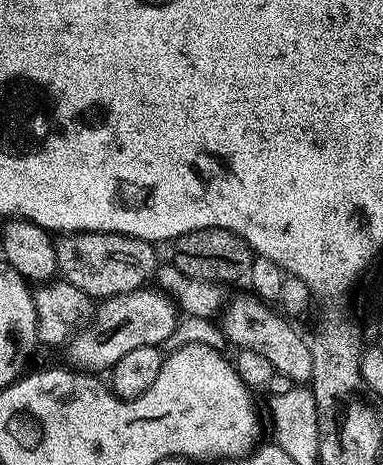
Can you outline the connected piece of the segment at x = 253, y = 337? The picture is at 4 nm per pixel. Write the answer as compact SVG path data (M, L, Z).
M245 292L241 298L236 298L232 303L225 305L222 310L222 329L224 337L229 343L233 342L233 347L250 352L259 352L261 356L266 356L270 364L274 364L276 373L290 376L294 384L308 384L312 380L312 348L307 341L304 342L296 335L296 330L291 321L283 313L277 312L269 303L260 301L259 298L251 293Z

